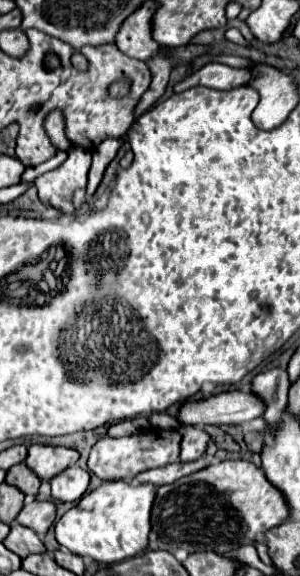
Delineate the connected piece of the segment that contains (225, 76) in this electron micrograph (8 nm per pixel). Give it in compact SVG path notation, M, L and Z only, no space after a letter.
M209 63L195 75L189 75L183 81L175 83L173 91L181 93L199 83L205 87L213 87L213 89L233 89L233 87L241 87L241 85L249 83L249 79L251 79L249 69L235 69L235 67L229 67L223 63Z

